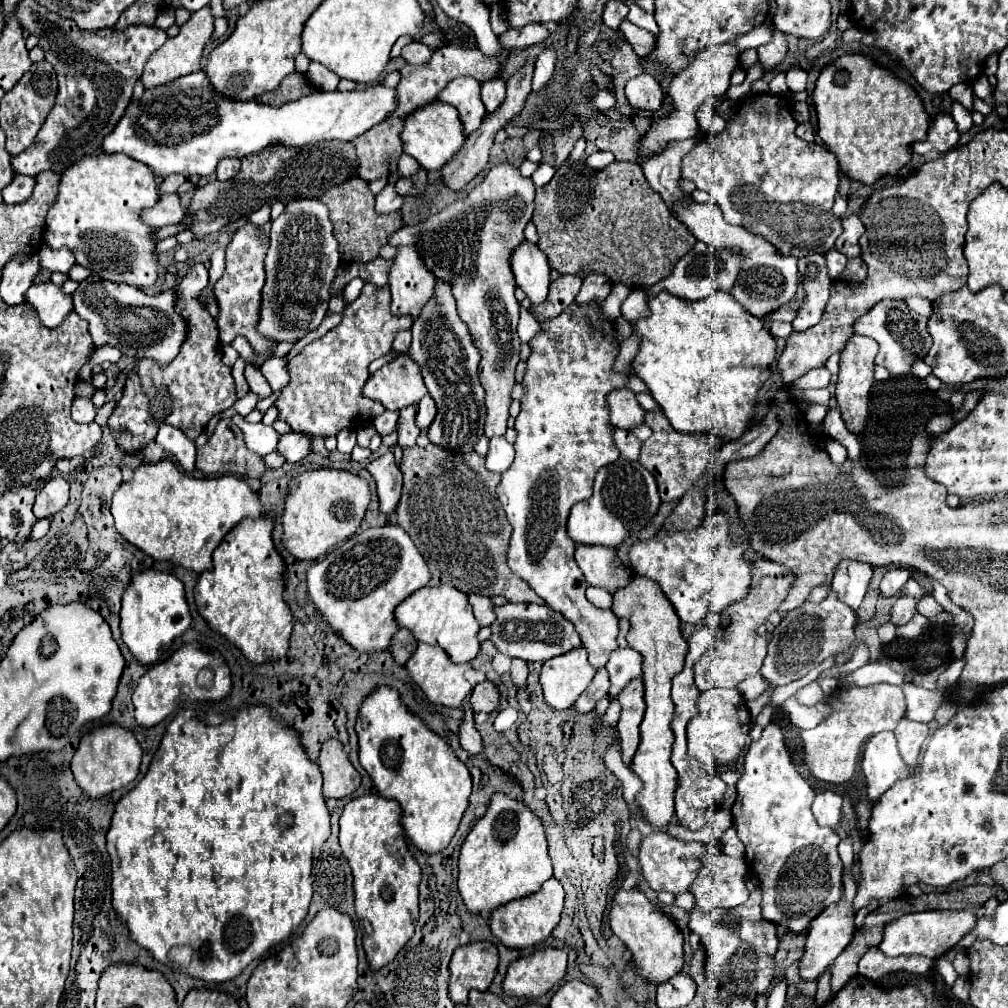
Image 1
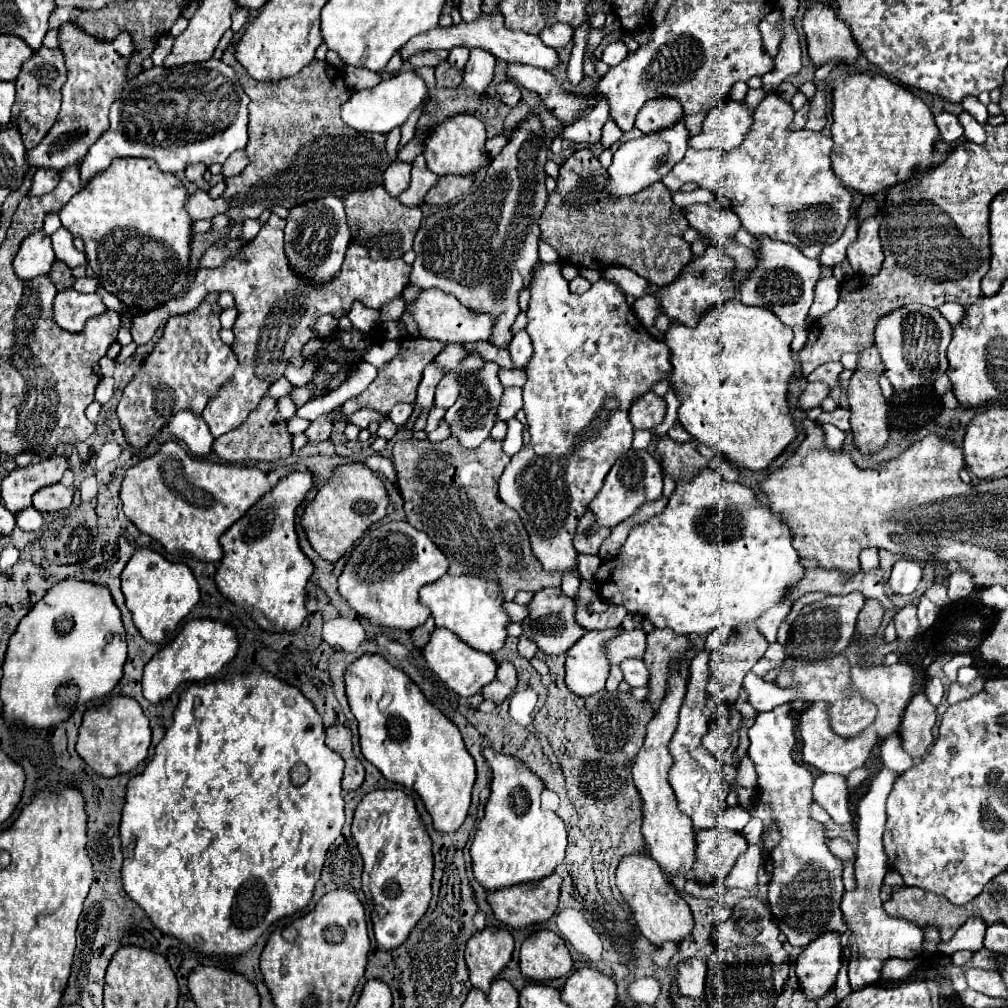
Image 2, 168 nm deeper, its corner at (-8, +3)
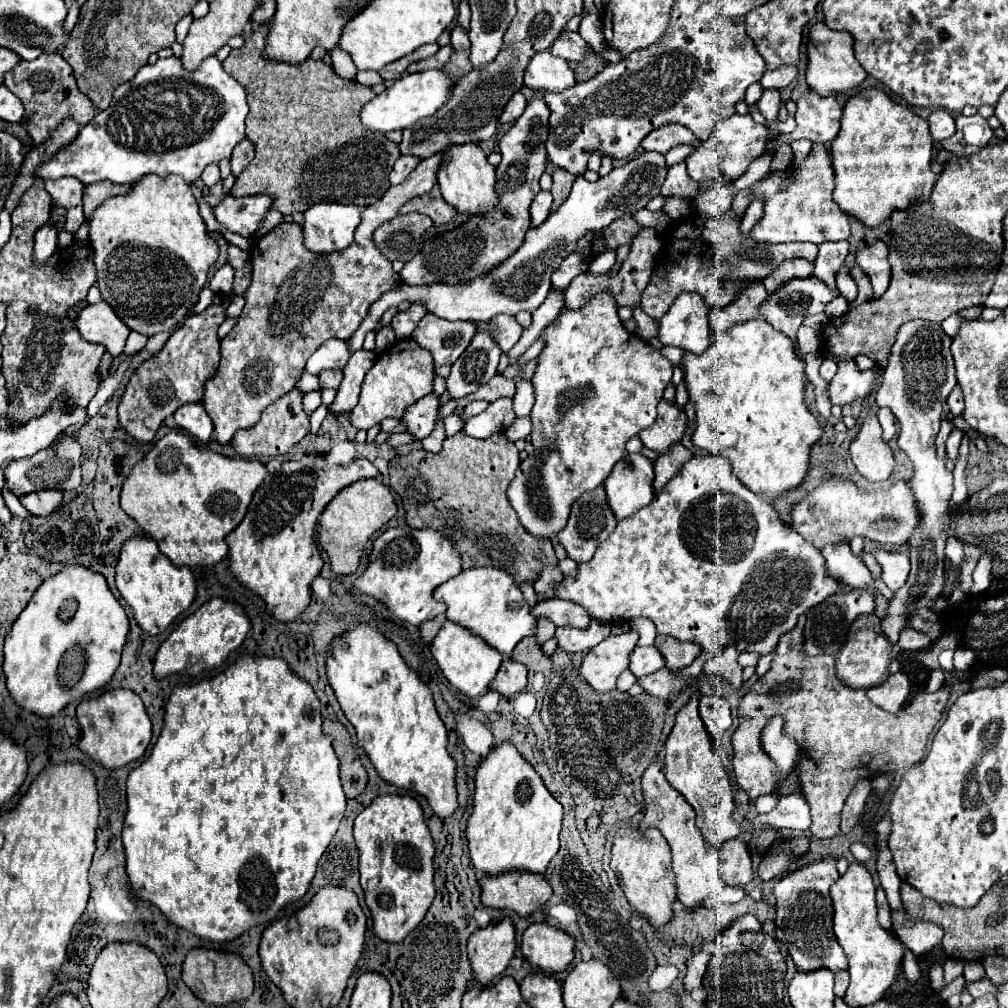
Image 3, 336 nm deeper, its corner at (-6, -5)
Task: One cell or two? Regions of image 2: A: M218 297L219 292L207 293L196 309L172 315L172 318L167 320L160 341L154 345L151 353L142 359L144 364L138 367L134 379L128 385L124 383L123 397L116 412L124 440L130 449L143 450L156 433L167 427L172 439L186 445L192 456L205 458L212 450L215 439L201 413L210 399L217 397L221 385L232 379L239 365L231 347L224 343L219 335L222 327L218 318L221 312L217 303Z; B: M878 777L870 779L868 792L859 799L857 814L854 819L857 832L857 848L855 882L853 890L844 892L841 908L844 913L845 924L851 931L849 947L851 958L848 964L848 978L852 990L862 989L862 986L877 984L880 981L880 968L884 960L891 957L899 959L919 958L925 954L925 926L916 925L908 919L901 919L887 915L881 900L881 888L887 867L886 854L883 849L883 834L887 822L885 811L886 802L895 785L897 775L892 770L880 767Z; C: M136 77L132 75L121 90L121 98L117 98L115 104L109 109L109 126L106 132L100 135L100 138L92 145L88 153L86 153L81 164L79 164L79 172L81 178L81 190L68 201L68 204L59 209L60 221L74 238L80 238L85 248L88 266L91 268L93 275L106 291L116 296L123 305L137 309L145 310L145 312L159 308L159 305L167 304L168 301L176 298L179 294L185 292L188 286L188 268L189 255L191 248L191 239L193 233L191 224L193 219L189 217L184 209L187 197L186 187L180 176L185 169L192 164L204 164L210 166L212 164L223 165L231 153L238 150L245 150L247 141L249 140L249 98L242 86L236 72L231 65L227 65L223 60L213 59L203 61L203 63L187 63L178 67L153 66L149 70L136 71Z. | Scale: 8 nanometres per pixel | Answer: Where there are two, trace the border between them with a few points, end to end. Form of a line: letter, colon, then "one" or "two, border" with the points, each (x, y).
A: two, border (200, 415), (195, 414), (190, 409), (180, 409), (169, 419), (166, 426)
B: one
C: two, border (180, 175), (161, 170), (147, 157), (119, 157), (102, 171), (97, 171), (83, 188)

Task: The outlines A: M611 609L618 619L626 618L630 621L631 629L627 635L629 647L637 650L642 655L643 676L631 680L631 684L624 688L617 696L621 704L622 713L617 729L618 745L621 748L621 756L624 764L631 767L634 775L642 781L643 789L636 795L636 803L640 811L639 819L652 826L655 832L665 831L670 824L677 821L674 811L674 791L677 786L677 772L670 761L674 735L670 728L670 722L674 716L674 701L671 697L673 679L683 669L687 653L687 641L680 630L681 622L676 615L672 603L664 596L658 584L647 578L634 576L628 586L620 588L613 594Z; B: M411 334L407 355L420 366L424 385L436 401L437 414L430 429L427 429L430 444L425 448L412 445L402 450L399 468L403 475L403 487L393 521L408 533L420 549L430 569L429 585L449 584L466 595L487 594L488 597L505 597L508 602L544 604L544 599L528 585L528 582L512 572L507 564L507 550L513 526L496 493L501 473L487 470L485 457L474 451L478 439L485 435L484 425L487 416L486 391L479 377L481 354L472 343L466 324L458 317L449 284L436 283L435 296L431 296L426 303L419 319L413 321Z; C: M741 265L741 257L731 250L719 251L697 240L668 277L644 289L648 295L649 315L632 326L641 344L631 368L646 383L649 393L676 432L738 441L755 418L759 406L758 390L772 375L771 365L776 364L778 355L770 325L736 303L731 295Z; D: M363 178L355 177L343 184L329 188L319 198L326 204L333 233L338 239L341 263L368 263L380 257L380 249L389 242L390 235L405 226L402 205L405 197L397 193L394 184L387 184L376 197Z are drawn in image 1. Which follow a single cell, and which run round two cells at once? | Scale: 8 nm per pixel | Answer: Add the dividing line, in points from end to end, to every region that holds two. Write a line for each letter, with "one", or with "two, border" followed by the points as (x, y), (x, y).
A: two, border (643, 676), (645, 710), (639, 724), (639, 743), (631, 757), (630, 765)
B: two, border (430, 443), (439, 444), (450, 452), (473, 451)
C: two, border (730, 293), (719, 290), (698, 300), (683, 299), (667, 291), (648, 296)
D: two, border (375, 197), (374, 209), (377, 212), (390, 213), (396, 209), (400, 210)

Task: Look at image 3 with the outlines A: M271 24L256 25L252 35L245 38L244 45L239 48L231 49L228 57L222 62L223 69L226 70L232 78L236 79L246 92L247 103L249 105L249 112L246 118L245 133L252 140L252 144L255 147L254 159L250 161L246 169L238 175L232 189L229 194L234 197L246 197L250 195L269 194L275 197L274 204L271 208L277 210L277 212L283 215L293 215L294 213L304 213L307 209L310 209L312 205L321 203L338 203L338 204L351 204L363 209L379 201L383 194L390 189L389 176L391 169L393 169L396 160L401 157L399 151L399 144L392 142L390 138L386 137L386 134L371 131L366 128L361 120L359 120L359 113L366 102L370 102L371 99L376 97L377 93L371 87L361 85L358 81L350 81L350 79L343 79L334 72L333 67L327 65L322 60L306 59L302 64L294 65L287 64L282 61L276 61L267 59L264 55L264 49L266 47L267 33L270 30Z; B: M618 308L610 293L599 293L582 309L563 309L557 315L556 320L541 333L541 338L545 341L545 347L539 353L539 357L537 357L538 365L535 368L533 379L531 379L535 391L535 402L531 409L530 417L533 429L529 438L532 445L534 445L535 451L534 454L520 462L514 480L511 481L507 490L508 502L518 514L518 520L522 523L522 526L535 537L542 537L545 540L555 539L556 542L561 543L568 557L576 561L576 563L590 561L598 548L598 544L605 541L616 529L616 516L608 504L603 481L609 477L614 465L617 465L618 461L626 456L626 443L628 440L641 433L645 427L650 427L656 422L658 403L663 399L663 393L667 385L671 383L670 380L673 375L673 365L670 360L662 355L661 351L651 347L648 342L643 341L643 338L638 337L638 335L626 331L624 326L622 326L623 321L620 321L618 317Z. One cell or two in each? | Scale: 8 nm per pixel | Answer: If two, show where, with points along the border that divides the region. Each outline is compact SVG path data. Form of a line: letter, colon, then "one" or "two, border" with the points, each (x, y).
A: one
B: two, border (602, 484), (585, 491), (573, 502), (570, 506), (566, 523), (556, 534), (555, 539)

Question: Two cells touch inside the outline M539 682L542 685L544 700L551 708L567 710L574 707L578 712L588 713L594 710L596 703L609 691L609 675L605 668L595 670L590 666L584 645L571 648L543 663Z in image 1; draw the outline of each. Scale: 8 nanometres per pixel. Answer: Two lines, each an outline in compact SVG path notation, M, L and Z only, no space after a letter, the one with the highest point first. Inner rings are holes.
M584 645L579 648L571 648L569 652L560 654L543 663L539 682L542 685L544 700L551 708L567 710L573 707L576 699L589 687L596 675L595 668L590 666L587 658L587 650Z
M605 668L596 671L596 675L589 687L580 694L573 707L581 713L594 710L596 703L609 691L609 675Z

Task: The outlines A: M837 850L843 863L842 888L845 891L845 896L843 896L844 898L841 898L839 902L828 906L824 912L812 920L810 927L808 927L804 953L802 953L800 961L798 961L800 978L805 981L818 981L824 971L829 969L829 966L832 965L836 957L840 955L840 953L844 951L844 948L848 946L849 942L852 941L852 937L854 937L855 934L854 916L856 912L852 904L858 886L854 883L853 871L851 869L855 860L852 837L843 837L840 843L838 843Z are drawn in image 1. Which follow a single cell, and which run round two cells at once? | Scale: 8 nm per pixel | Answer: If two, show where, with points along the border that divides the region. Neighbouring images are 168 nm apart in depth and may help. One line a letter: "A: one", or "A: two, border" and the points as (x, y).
A: one

